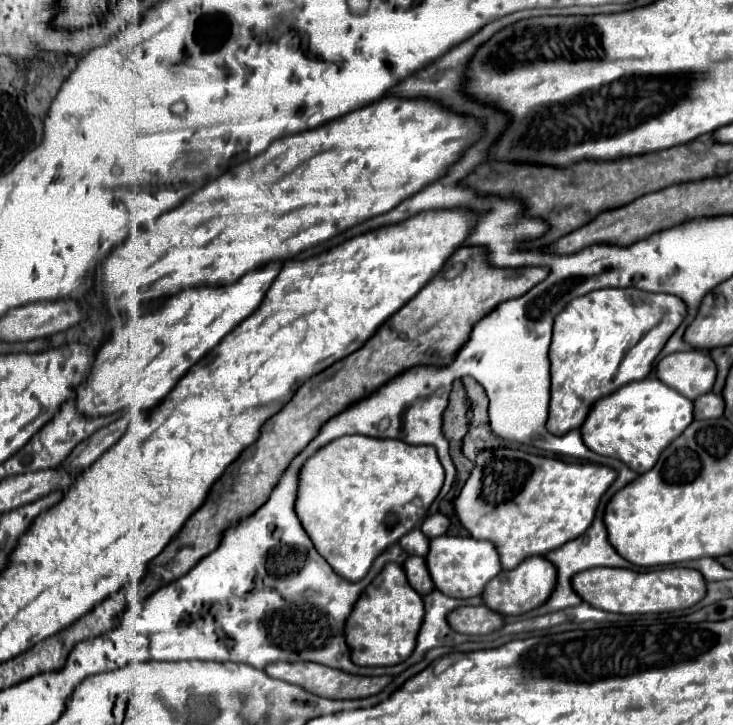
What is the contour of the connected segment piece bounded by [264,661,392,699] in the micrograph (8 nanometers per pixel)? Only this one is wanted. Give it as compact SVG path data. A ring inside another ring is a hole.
M278 661L278 663L272 663L272 665L264 667L264 671L274 679L288 681L292 685L298 685L298 687L306 689L312 695L320 695L320 697L328 697L328 699L362 699L362 697L370 697L370 695L380 693L392 681L392 677L388 677L388 675L384 675L384 677L362 677L362 675L344 673L340 669L332 669L332 667L320 665L320 663L308 663L308 661L294 661L294 663Z

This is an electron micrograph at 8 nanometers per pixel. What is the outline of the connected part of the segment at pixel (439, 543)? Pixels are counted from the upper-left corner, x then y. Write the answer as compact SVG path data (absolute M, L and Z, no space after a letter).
M440 535L430 539L430 551L426 555L432 583L438 591L450 597L474 597L480 595L486 583L500 573L500 559L496 547L490 541L478 541L474 537L448 537Z

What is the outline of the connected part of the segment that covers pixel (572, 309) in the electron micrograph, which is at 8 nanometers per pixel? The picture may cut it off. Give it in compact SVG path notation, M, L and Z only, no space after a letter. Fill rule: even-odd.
M598 289L584 297L572 299L554 319L552 345L550 345L550 373L552 373L552 397L548 413L548 431L552 435L564 435L570 429L578 429L590 407L620 389L630 381L640 381L650 373L652 361L662 351L668 337L680 327L686 317L686 305L682 299L666 293L648 293L640 289Z

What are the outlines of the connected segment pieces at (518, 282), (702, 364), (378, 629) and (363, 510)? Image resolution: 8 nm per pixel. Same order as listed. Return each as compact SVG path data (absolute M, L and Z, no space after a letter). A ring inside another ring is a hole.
M462 247L456 251L456 255L452 255L444 267L428 281L426 287L420 289L418 295L414 295L396 315L392 315L374 335L368 343L364 343L364 347L360 347L358 351L354 351L352 355L336 361L332 367L328 367L326 371L314 375L310 381L306 381L296 395L292 397L290 403L284 405L284 409L280 413L276 413L272 419L268 419L262 425L262 433L260 439L256 443L252 443L252 447L246 447L240 457L224 471L224 475L212 485L206 501L202 503L202 507L184 523L184 527L180 529L180 533L166 545L166 553L162 551L156 559L152 559L146 577L140 581L138 585L138 599L146 599L148 595L152 595L156 589L168 585L168 581L176 581L178 577L186 575L202 557L206 557L208 553L212 553L218 543L222 533L232 527L236 521L252 515L260 505L266 503L272 487L278 483L280 475L284 473L284 469L288 467L288 463L292 461L292 457L296 453L300 453L318 433L318 429L334 415L342 413L346 407L350 407L352 403L356 403L358 399L370 395L372 391L376 391L378 387L382 387L384 383L388 383L392 377L400 375L402 371L416 367L416 365L448 365L456 351L466 343L474 323L478 323L484 315L488 315L492 309L496 309L502 301L508 299L516 299L520 295L524 295L526 291L530 291L534 285L538 285L544 277L548 275L548 269L544 267L522 267L522 269L494 269L488 265L486 261L486 251L480 247Z
M680 351L666 355L658 363L656 377L684 397L696 399L712 391L716 365L706 351Z
M386 563L376 579L362 591L346 619L344 639L350 647L350 659L362 667L398 665L410 657L424 617L422 597L412 591L404 569L398 563Z
M344 435L320 447L300 469L294 511L336 575L360 581L386 547L422 523L442 483L444 469L434 447Z

